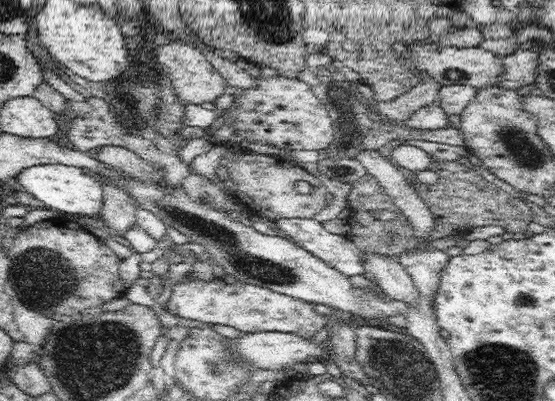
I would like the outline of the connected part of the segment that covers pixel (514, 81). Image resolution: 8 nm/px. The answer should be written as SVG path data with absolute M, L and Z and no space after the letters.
M520 48L503 58L503 74L495 84L500 88L517 90L536 82L537 62L539 55L531 49Z

